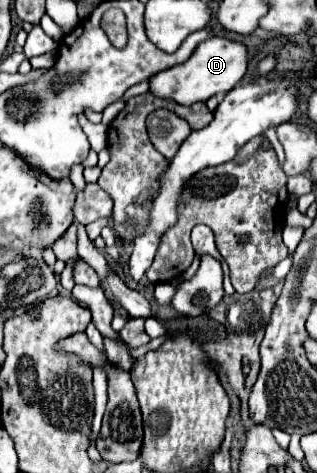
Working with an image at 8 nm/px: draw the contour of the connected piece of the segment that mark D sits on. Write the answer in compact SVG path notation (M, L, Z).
M213 36L205 42L201 42L195 52L189 56L187 62L177 64L173 68L167 68L155 76L151 76L151 92L159 98L171 98L177 104L193 104L193 102L205 102L217 92L229 92L235 88L235 84L243 78L249 64L249 52L247 46L241 42L233 42L227 38Z

